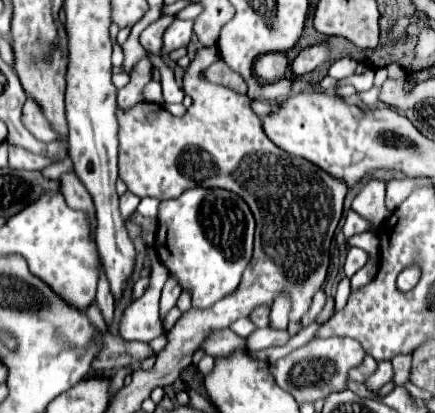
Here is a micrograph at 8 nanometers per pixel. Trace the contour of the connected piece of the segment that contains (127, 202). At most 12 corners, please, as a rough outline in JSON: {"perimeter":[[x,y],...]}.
{"perimeter":[[125,192],[121,196],[121,214],[125,220],[135,212],[139,198]]}

